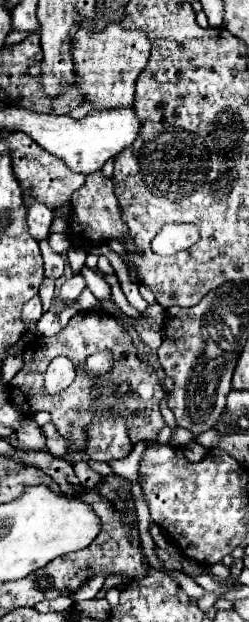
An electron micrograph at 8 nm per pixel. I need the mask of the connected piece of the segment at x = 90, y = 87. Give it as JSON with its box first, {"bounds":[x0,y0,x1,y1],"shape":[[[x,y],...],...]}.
{"bounds":[73,22,151,110],"shape":[[[111,22],[103,32],[89,32],[85,26],[75,32],[73,38],[73,62],[79,90],[93,106],[93,110],[115,110],[115,108],[131,108],[135,82],[139,74],[145,70],[149,60],[151,44],[141,30],[125,30],[121,22]]]}

